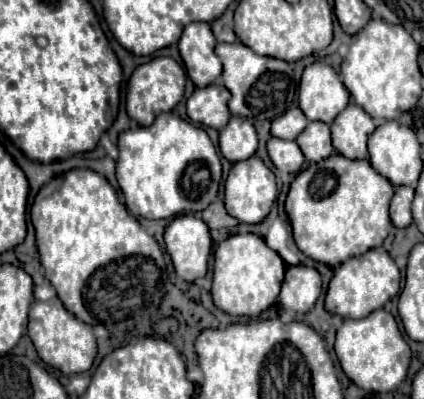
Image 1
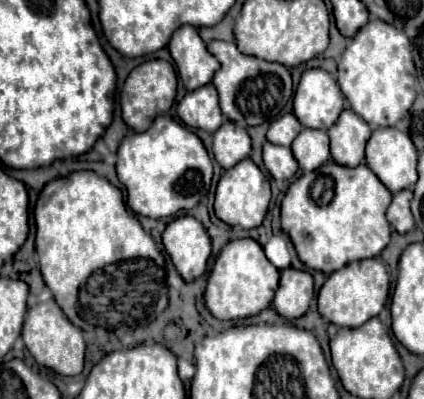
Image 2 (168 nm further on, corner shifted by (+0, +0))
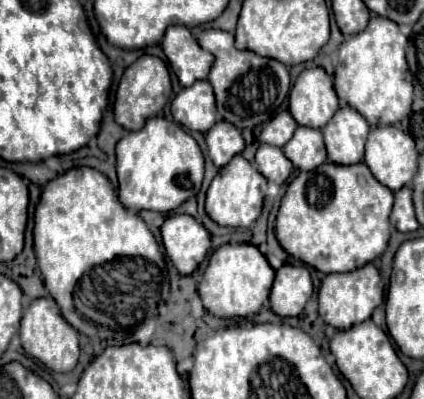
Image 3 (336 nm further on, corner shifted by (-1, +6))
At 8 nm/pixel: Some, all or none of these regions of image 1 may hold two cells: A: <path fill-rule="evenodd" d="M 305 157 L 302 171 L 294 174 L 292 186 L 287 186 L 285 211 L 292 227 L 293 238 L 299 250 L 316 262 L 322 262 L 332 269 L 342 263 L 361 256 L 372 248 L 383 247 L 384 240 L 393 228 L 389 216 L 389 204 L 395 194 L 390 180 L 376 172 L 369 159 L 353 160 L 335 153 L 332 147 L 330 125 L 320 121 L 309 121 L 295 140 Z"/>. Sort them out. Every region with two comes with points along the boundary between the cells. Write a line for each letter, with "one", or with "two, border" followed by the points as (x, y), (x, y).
A: two, border (334, 153), (323, 159), (306, 163)

